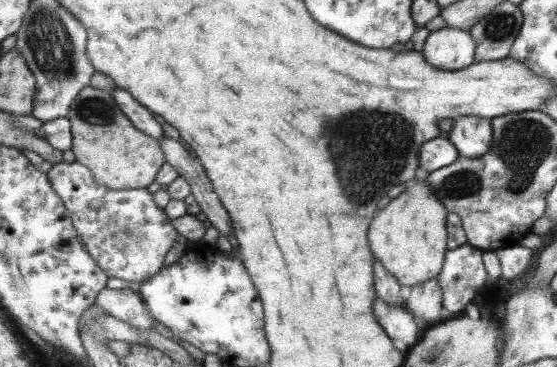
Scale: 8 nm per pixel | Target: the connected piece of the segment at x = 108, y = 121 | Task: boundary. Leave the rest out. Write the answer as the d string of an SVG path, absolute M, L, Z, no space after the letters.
M86 86L82 88L68 108L66 116L71 132L71 148L76 162L82 163L92 173L96 182L107 186L110 190L128 190L147 187L154 182L158 169L165 163L163 152L158 142L142 134L134 128L116 107L112 94L105 90L96 90Z

